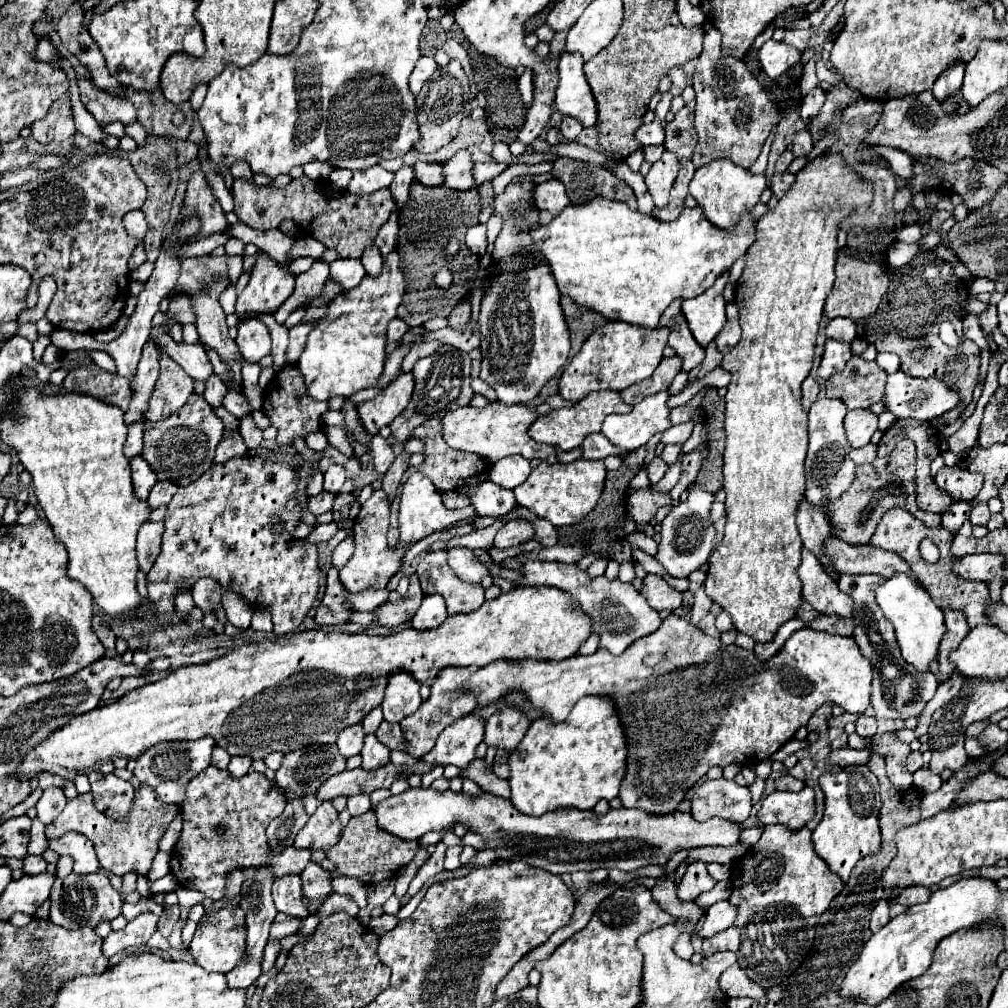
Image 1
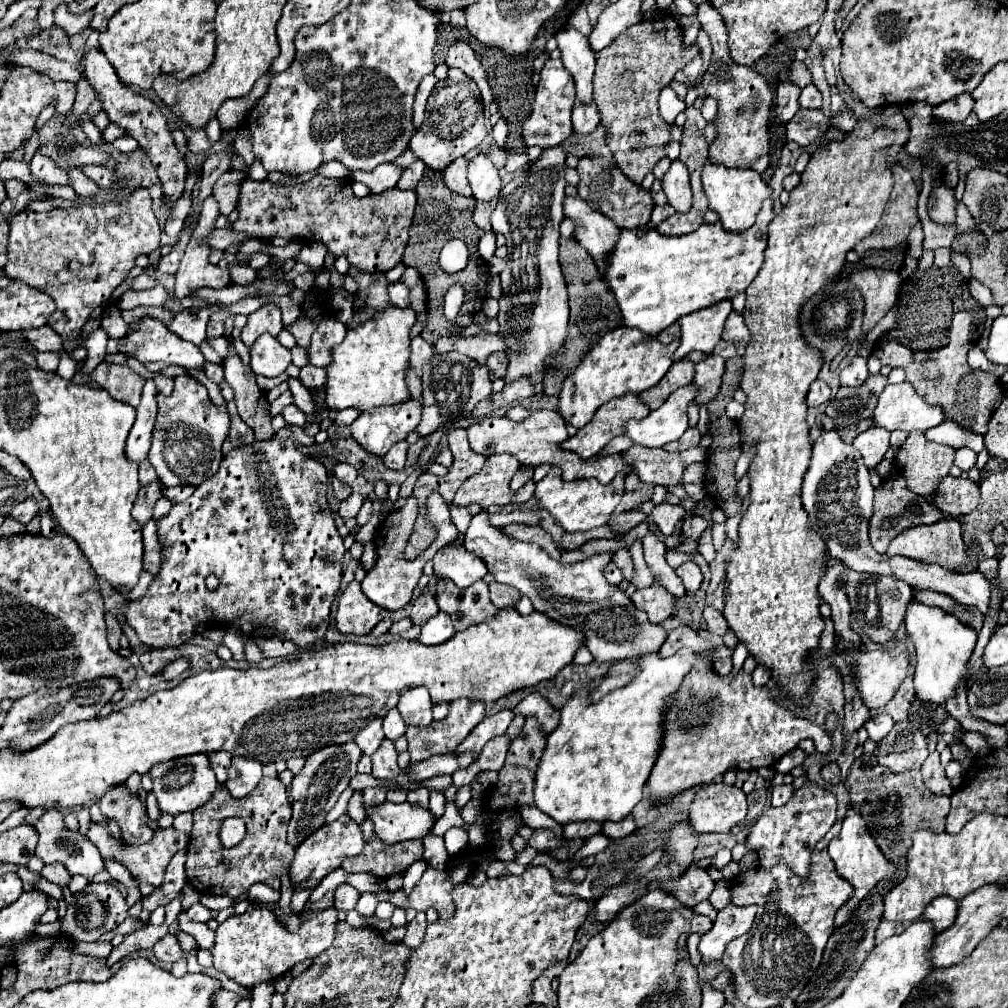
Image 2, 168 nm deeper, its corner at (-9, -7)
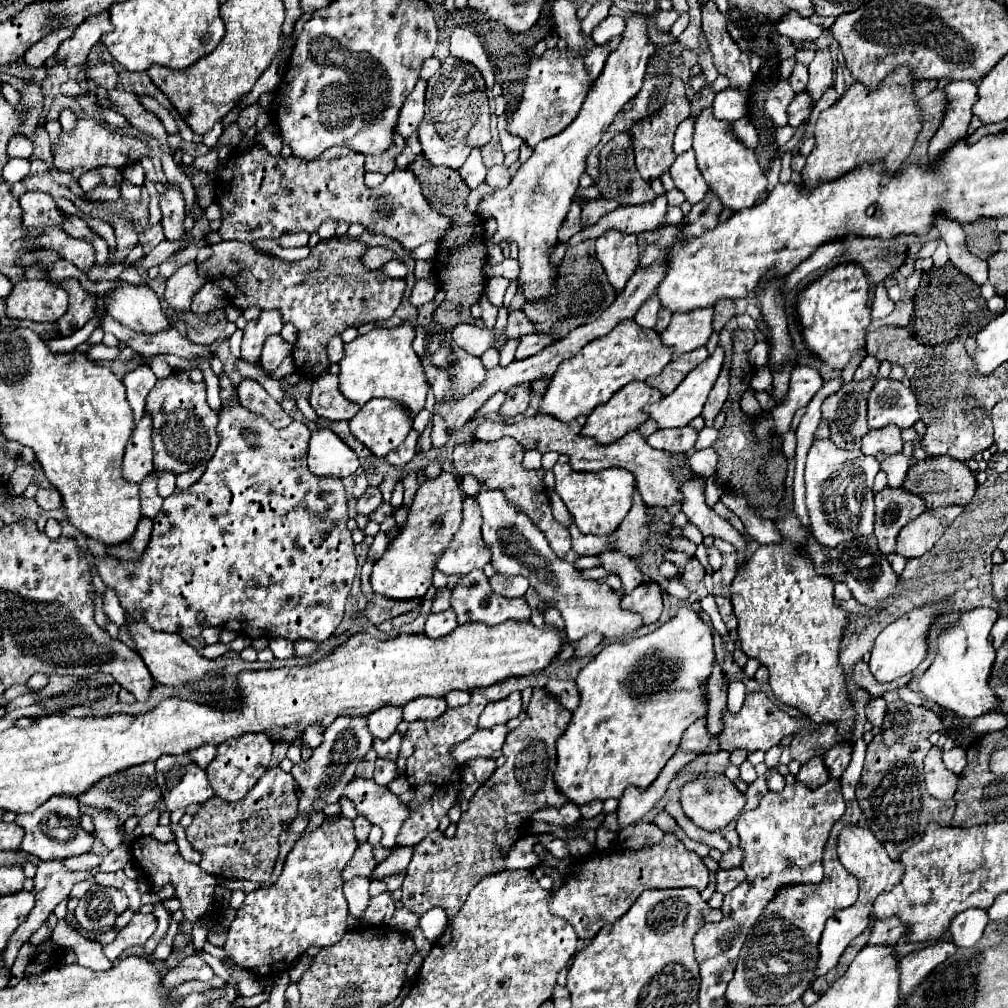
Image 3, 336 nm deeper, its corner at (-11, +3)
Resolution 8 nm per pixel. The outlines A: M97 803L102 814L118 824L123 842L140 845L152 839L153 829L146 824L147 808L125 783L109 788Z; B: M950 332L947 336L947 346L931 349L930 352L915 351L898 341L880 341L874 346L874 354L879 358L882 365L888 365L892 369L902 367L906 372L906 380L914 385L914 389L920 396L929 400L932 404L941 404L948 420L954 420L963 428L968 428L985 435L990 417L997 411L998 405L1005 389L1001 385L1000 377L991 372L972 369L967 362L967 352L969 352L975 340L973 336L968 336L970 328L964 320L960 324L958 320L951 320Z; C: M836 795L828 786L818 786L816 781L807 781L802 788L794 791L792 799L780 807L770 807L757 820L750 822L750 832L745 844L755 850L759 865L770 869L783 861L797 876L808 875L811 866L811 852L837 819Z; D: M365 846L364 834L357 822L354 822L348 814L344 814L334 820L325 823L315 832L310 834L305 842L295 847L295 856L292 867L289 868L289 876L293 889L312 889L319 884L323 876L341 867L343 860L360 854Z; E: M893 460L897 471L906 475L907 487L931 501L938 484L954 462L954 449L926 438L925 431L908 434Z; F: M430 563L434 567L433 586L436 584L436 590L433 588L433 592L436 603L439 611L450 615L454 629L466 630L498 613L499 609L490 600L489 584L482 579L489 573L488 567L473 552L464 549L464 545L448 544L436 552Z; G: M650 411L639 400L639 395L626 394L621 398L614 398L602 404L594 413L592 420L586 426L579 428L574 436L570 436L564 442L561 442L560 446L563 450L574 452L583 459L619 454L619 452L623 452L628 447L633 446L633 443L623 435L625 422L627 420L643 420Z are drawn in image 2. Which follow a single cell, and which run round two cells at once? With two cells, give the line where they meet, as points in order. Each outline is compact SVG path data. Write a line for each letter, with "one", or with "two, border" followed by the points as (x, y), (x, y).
A: one
B: one
C: one
D: one
E: one
F: two, border (435, 578), (437, 576), (447, 577), (459, 587), (466, 587), (478, 579), (482, 580)
G: two, border (622, 435), (615, 436), (597, 456)

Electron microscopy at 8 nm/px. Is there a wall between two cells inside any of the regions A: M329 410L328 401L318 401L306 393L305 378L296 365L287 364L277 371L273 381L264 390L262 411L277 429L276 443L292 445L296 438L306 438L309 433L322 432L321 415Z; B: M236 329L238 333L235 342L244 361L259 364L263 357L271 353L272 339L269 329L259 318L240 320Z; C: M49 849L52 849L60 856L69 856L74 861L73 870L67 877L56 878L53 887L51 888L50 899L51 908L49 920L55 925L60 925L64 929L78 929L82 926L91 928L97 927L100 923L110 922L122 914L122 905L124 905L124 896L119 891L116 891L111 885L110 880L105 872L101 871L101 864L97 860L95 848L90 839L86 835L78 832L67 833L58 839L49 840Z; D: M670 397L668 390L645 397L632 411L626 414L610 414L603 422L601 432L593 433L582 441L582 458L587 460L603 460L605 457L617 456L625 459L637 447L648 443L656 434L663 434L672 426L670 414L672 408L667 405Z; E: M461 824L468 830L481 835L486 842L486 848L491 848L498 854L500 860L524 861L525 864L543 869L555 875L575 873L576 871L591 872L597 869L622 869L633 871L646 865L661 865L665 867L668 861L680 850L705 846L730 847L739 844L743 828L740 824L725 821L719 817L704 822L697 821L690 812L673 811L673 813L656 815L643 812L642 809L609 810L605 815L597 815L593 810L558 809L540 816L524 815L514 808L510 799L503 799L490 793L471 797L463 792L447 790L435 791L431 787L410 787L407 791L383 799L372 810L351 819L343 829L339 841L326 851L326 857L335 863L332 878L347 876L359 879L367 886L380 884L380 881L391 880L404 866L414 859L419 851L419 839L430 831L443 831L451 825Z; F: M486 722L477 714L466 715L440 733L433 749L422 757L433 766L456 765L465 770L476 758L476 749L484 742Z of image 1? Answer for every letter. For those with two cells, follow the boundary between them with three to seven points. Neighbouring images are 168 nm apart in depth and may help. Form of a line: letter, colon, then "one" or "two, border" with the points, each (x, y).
A: one
B: one
C: two, border (100, 871), (86, 874), (72, 872)
D: two, border (599, 432), (617, 447), (633, 450)
E: two, border (372, 809), (376, 816), (376, 823), (383, 830), (407, 840), (418, 840)
F: one

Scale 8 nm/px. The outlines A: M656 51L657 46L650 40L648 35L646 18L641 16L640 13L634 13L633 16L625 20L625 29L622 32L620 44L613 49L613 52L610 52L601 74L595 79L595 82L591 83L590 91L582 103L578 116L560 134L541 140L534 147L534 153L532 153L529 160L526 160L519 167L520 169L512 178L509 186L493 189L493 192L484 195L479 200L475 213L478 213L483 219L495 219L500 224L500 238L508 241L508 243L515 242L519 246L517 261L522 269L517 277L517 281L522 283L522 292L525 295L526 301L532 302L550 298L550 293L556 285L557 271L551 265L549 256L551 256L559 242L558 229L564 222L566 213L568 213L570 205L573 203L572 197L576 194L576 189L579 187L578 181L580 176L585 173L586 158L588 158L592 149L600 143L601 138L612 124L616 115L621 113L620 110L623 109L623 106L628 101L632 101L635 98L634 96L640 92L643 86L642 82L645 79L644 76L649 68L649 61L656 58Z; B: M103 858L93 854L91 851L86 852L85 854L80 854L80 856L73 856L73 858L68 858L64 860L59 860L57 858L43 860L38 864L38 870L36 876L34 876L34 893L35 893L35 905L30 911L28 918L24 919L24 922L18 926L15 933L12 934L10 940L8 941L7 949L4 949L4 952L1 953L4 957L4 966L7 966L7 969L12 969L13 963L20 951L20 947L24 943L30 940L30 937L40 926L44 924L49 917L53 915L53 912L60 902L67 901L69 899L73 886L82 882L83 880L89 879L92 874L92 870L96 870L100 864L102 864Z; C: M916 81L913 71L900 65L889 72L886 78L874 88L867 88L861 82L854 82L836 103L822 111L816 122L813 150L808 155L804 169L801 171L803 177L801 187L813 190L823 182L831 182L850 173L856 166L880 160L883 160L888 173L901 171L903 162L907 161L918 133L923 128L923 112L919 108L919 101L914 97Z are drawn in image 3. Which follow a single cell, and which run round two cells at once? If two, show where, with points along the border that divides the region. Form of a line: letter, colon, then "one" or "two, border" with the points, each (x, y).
A: one
B: two, border (63, 860), (70, 869), (74, 871), (85, 870), (88, 873)
C: one

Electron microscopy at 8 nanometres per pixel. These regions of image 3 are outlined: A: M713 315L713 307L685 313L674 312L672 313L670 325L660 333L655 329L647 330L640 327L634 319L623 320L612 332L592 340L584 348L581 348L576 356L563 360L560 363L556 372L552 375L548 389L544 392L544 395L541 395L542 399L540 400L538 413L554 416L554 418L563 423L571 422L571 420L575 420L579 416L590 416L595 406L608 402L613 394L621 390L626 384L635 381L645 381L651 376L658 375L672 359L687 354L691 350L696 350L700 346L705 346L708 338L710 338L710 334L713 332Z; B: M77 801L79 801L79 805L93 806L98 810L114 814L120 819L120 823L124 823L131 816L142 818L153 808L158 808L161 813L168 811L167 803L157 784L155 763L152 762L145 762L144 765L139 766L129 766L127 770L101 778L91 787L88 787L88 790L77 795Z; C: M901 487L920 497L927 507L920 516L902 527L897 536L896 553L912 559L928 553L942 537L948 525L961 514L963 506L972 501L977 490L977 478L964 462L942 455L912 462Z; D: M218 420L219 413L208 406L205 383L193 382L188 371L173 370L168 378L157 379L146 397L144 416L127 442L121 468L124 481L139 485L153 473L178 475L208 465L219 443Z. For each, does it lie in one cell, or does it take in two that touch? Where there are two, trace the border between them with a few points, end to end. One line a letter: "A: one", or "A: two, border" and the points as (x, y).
A: two, border (660, 333), (659, 339), (672, 349), (671, 356), (673, 358)
B: one
C: two, border (962, 506), (951, 504), (927, 509)
D: two, border (145, 413), (151, 418), (152, 464), (155, 472)

